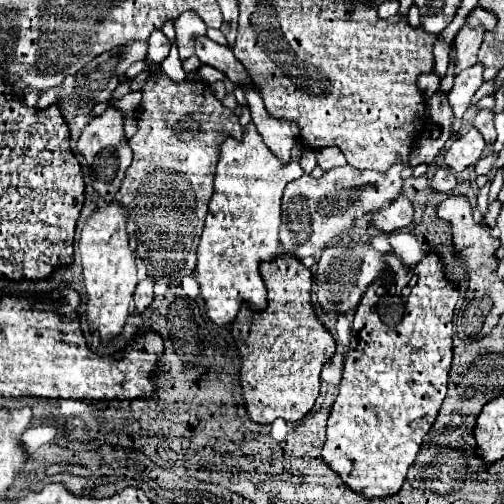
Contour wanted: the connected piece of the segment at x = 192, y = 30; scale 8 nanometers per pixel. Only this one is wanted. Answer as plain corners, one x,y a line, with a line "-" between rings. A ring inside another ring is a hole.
185,11
175,21
175,31
177,31
179,57
181,59
187,59
187,57
195,55
195,37
205,35
207,33
207,27
201,21
201,17
197,17
195,11

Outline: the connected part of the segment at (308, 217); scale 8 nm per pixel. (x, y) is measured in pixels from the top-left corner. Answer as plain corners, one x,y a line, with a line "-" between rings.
397,163
387,173
383,171
359,171
351,165
333,167
319,179
303,175
287,183
283,193
283,223
281,223
281,253
299,261
307,257
319,257
321,251
339,241
353,225
353,219
361,213
377,211
393,201
403,187
403,163

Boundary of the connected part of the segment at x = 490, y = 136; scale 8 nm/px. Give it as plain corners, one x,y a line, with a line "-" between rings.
481,109
473,121
475,129
483,135
485,143
487,145
493,145
495,139
497,139
497,133
495,133
495,125
493,125
493,111
491,109

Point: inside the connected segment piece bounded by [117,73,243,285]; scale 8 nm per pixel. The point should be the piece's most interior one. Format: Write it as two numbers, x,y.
180,126

